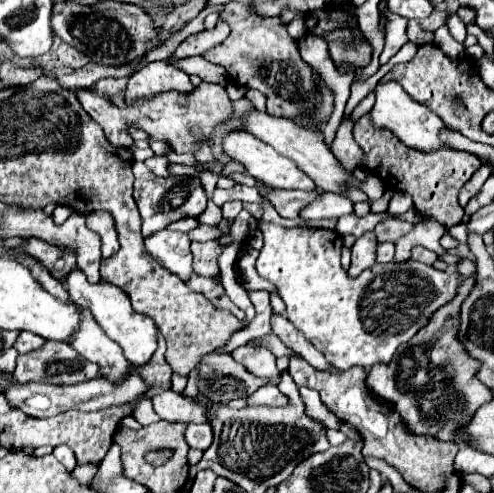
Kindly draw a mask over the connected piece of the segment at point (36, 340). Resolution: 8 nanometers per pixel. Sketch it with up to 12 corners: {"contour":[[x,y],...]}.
{"contour":[[19,333],[15,341],[19,353],[43,347],[45,339],[29,333]]}

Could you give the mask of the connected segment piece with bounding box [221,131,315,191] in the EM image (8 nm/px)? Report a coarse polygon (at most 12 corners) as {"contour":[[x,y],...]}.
{"contour":[[231,131],[223,151],[245,173],[277,189],[315,183],[247,131]]}

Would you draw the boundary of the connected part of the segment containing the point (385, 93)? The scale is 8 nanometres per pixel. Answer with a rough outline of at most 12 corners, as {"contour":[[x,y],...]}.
{"contour":[[397,81],[377,83],[371,125],[431,151],[443,121]]}

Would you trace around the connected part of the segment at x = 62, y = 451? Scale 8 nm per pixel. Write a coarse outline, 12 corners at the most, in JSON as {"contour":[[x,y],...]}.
{"contour":[[57,445],[53,455],[73,471],[75,455],[67,445]]}

